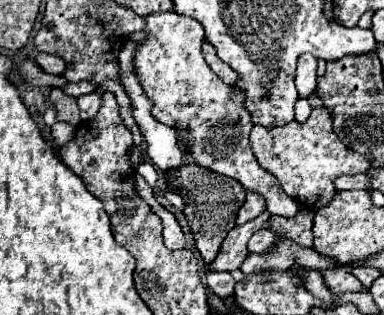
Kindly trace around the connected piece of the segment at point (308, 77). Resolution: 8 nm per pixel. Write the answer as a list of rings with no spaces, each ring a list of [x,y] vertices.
[[[306,53],[298,57],[298,67],[296,67],[296,89],[300,97],[310,97],[316,89],[316,57]]]

